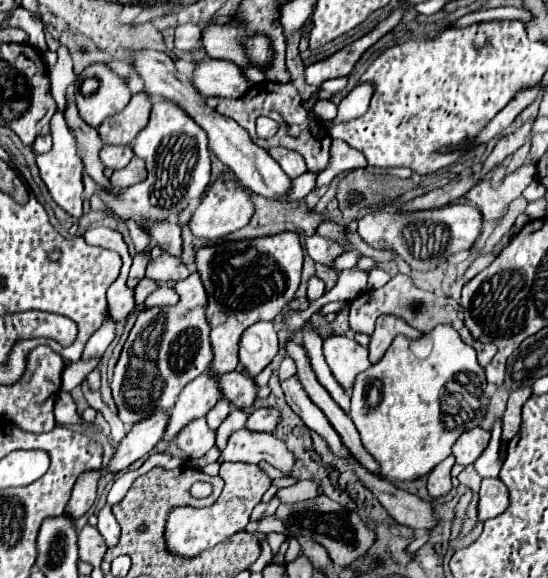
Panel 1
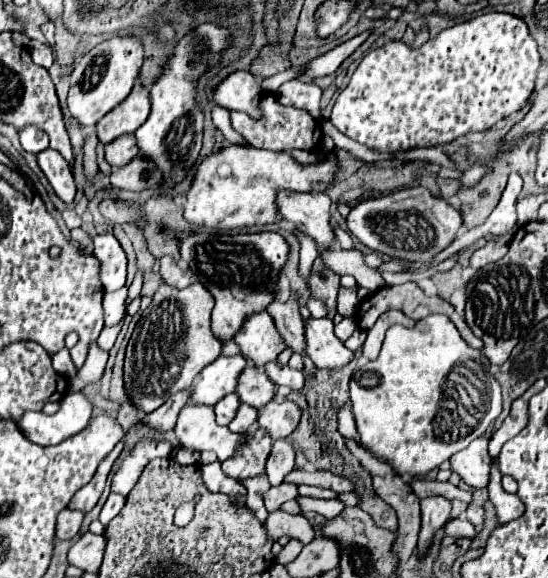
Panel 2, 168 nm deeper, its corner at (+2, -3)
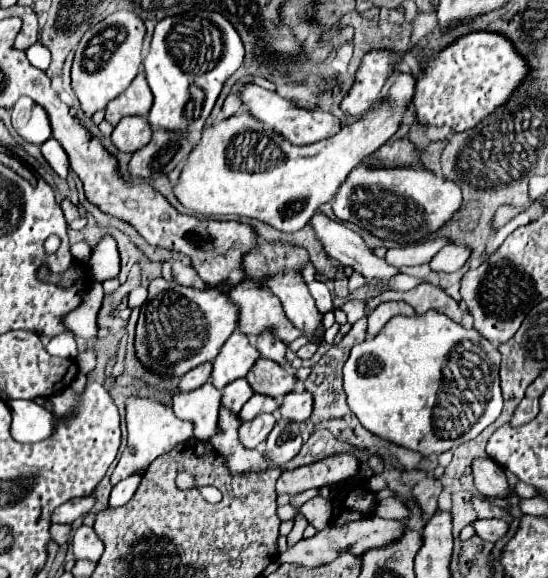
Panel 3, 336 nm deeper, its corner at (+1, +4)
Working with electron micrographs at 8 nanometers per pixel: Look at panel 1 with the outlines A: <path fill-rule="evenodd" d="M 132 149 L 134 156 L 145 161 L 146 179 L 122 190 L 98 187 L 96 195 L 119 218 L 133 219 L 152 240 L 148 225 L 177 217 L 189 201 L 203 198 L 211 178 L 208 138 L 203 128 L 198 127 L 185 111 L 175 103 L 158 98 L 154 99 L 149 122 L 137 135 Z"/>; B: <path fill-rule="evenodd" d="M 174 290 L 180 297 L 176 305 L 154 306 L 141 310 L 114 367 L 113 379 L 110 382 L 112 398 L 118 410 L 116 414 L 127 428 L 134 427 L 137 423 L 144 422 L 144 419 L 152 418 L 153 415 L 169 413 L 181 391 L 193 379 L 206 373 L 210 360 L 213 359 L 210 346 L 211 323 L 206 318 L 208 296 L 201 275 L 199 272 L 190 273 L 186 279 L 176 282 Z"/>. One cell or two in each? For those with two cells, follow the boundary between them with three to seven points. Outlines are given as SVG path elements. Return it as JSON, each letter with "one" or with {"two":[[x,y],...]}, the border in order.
{"A":"one","B":"one"}

